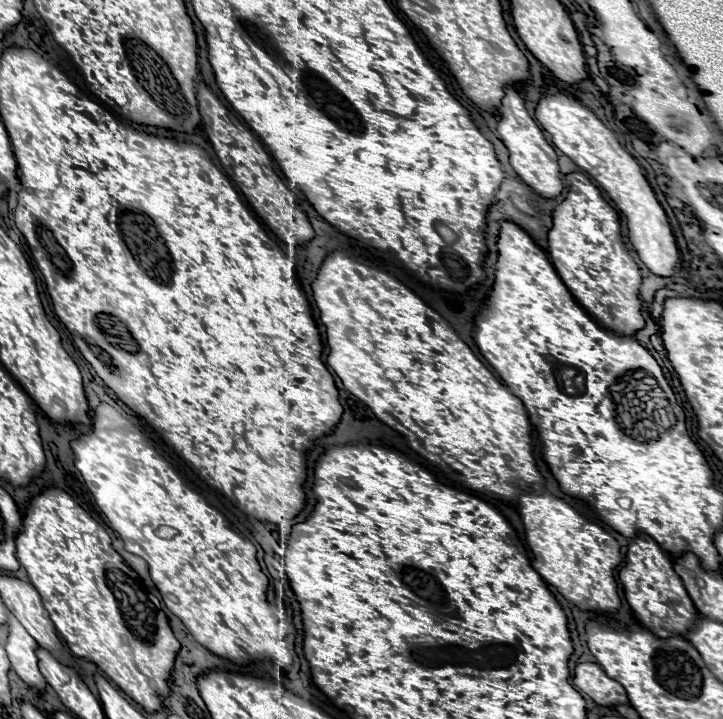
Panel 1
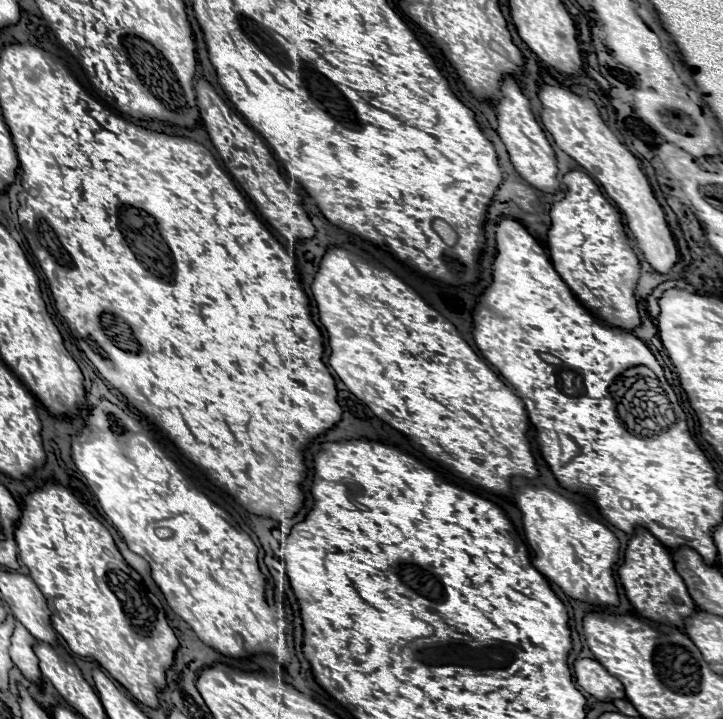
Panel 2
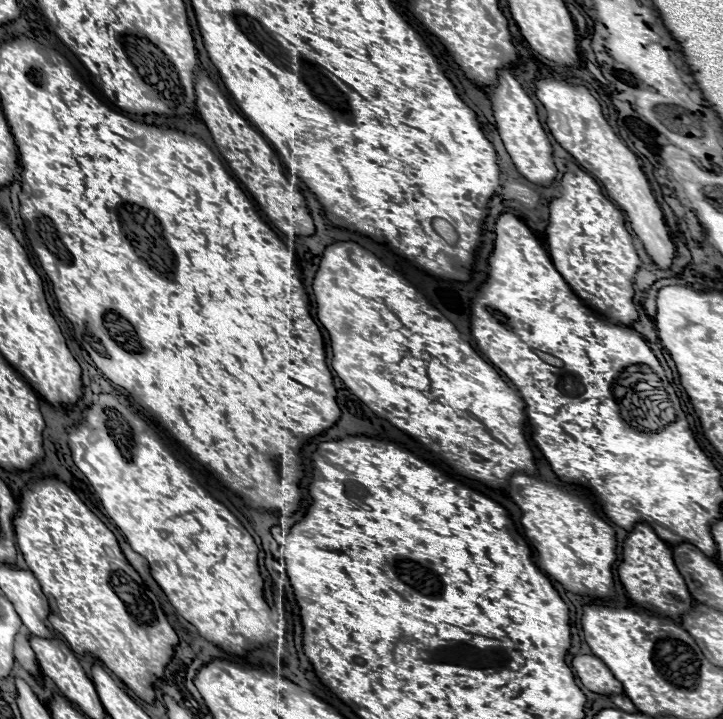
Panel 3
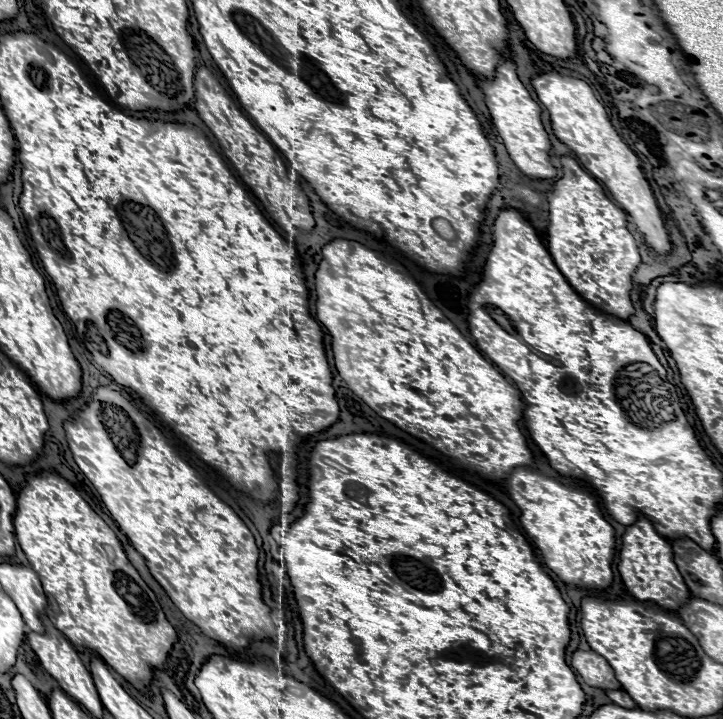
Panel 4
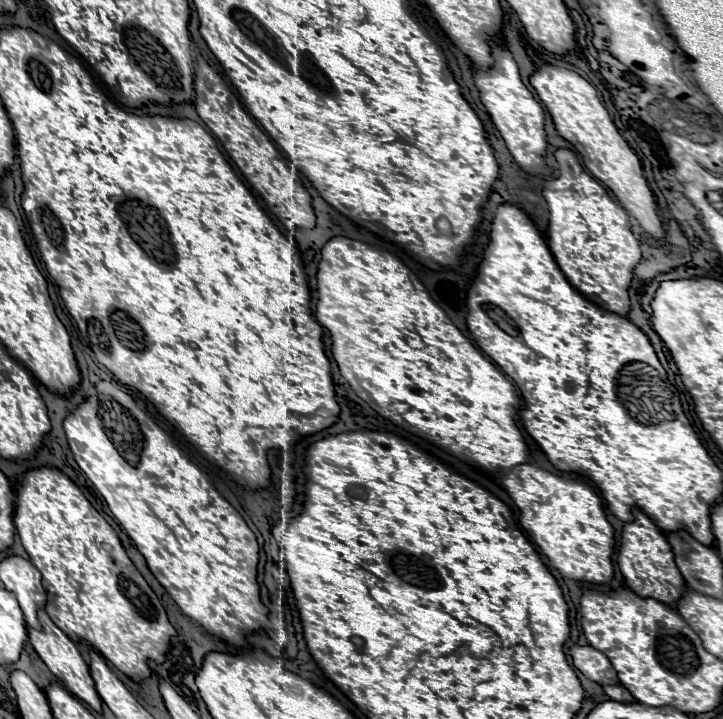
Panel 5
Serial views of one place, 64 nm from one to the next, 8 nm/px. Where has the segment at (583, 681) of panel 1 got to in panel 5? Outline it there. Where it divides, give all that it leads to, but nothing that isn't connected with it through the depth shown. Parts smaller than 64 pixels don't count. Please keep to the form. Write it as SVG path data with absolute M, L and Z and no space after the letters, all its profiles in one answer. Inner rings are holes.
M574 646L570 650L574 666L592 682L602 686L616 686L618 678L614 674L614 668L610 666L610 660L604 654L598 654L592 646Z

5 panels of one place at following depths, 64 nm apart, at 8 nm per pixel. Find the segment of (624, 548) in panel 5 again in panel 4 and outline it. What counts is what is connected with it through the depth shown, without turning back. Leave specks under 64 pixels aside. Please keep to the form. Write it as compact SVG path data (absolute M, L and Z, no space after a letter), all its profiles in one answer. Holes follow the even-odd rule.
M640 516L632 526L626 528L622 536L622 550L620 550L620 564L618 572L626 590L640 602L654 602L668 612L680 610L690 598L690 592L672 560L672 546L666 538L662 538L650 520Z

